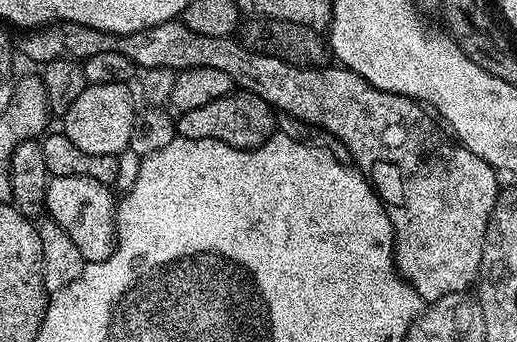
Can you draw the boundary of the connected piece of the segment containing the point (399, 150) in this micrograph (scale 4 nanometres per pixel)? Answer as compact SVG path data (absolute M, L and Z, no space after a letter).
M180 21L171 23L164 23L163 25L155 25L146 31L136 31L130 35L112 35L106 31L99 29L91 29L87 25L79 25L78 23L51 23L40 29L30 30L21 39L21 47L19 43L19 51L26 55L33 63L44 65L60 59L75 59L84 61L87 57L95 57L95 53L109 53L111 51L122 51L131 62L138 68L144 69L147 67L171 67L174 71L186 71L192 67L210 67L211 69L220 69L222 73L227 73L227 77L231 77L234 88L246 91L247 93L255 93L255 97L263 97L263 101L267 101L269 106L273 108L274 112L282 115L293 115L297 119L302 119L304 123L310 123L316 127L327 129L327 133L331 133L335 137L339 137L339 141L343 145L347 145L347 149L351 153L356 170L360 171L369 184L373 186L374 191L381 199L382 205L385 206L387 217L393 226L393 261L397 265L397 274L410 283L415 289L415 293L419 293L419 297L423 301L432 301L441 297L446 297L453 292L465 293L465 290L472 288L476 284L481 273L481 246L483 245L483 237L485 230L489 224L491 213L495 209L495 201L499 194L499 186L497 187L497 178L499 172L497 168L493 167L487 161L483 161L483 157L479 157L475 153L471 153L463 145L458 145L456 142L441 139L441 135L437 132L437 127L420 111L418 100L409 99L405 95L396 95L390 91L383 89L375 89L363 77L359 77L354 71L348 71L346 67L340 65L326 65L324 67L297 67L293 63L284 63L279 61L279 57L271 57L270 55L255 55L253 52L246 49L236 38L233 37L207 37L203 33L195 33L191 29L187 29L187 25Z

